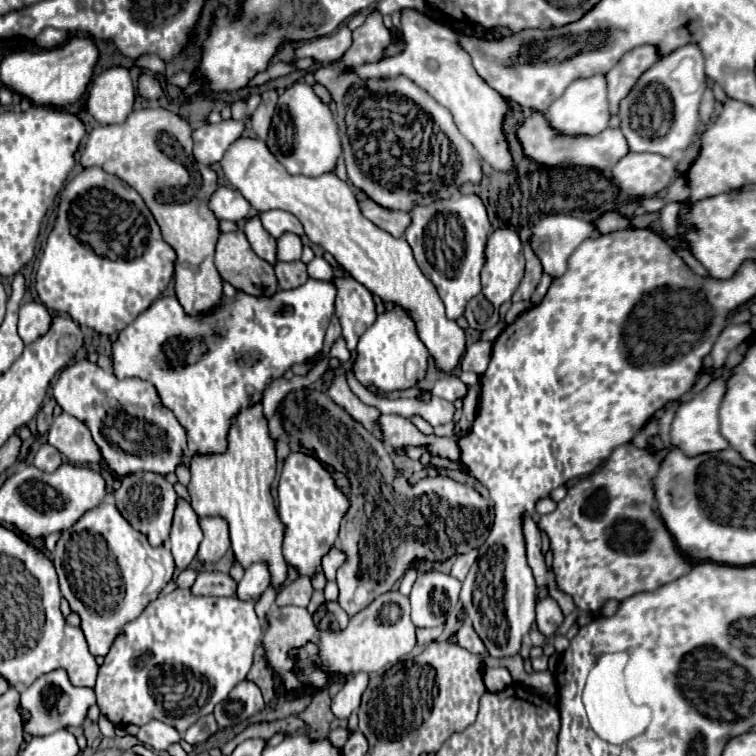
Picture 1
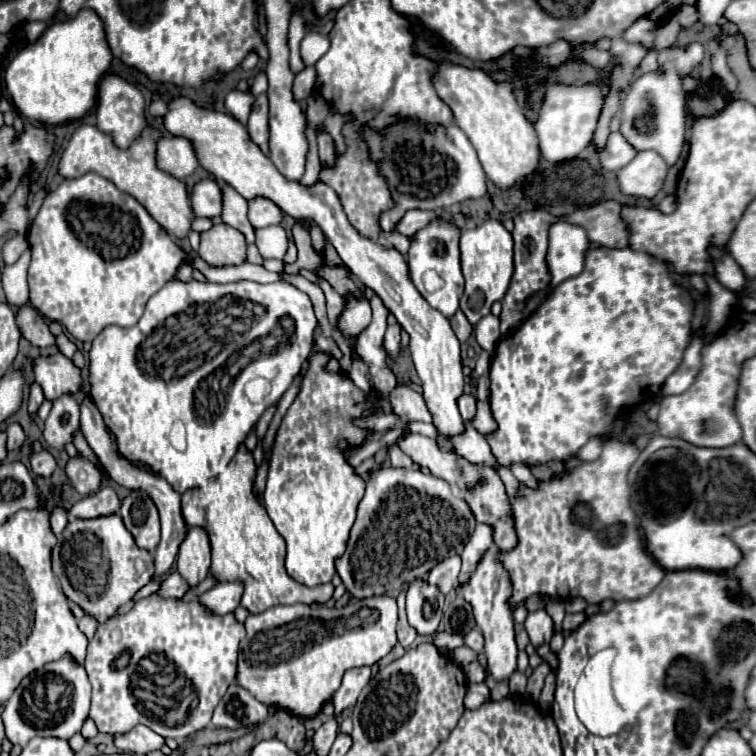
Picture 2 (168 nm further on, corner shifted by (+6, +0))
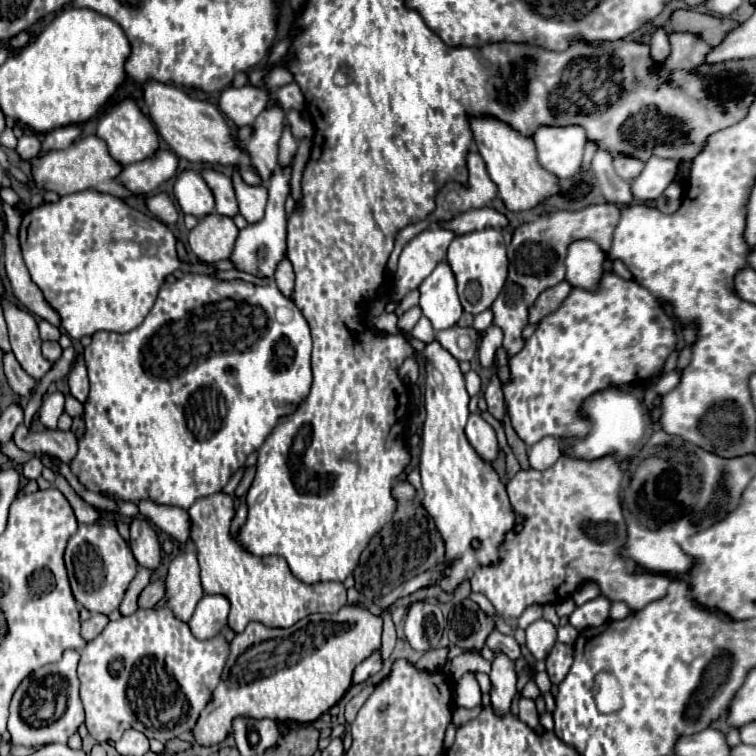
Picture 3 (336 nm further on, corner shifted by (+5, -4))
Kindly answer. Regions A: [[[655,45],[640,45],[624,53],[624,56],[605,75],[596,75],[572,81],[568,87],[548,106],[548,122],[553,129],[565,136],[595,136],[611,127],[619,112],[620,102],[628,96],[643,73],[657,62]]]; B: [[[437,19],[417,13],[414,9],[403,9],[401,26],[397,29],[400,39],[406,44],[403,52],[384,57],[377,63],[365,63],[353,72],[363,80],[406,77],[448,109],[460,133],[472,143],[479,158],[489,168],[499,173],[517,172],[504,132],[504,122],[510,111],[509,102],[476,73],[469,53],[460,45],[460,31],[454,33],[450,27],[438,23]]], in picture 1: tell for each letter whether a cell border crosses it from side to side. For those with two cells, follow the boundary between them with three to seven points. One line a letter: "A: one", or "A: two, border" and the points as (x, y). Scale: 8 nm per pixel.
A: two, border (605, 76), (608, 111), (613, 117)
B: one

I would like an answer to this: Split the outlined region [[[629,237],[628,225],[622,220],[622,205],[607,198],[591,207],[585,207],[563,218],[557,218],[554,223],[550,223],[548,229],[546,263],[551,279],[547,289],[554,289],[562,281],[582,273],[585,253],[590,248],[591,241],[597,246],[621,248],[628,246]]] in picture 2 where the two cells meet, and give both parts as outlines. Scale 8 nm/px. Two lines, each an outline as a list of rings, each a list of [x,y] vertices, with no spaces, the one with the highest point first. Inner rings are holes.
[[[604,198],[591,207],[585,207],[568,216],[565,221],[580,225],[588,234],[588,240],[597,246],[621,248],[628,246],[630,230],[622,220],[622,205]]]
[[[563,218],[550,223],[546,252],[546,263],[551,275],[548,290],[582,273],[588,248],[588,234],[580,225],[569,223]]]

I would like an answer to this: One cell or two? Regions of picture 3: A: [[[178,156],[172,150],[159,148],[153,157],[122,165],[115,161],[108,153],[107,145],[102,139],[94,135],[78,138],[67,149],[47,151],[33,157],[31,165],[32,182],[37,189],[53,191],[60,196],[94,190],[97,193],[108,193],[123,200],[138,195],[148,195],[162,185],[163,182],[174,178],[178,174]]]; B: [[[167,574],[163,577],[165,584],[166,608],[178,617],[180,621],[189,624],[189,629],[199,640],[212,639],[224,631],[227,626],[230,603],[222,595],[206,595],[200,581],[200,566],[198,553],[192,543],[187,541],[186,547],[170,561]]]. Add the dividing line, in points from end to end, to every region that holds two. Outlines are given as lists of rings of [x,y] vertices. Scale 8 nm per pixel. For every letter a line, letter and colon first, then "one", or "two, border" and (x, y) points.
A: two, border (122, 166), (117, 180), (134, 195)
B: two, border (204, 594), (196, 603), (188, 622)

